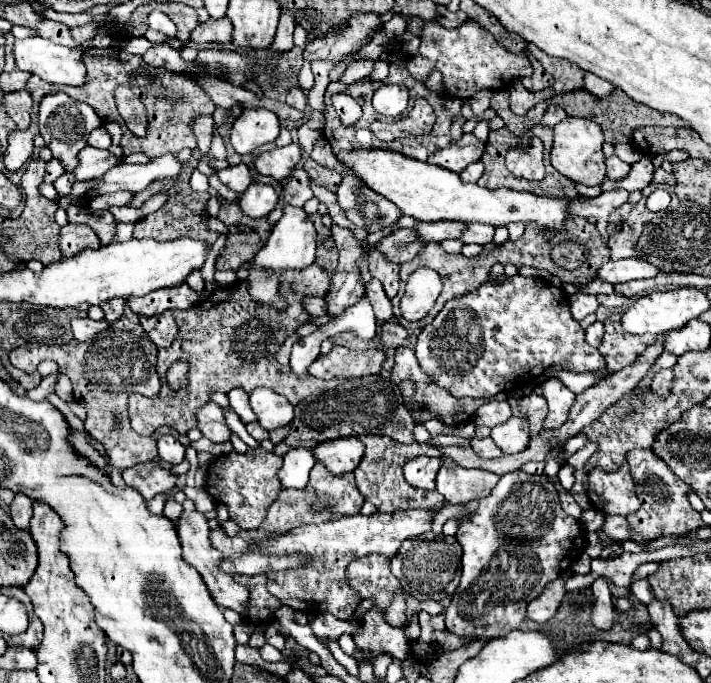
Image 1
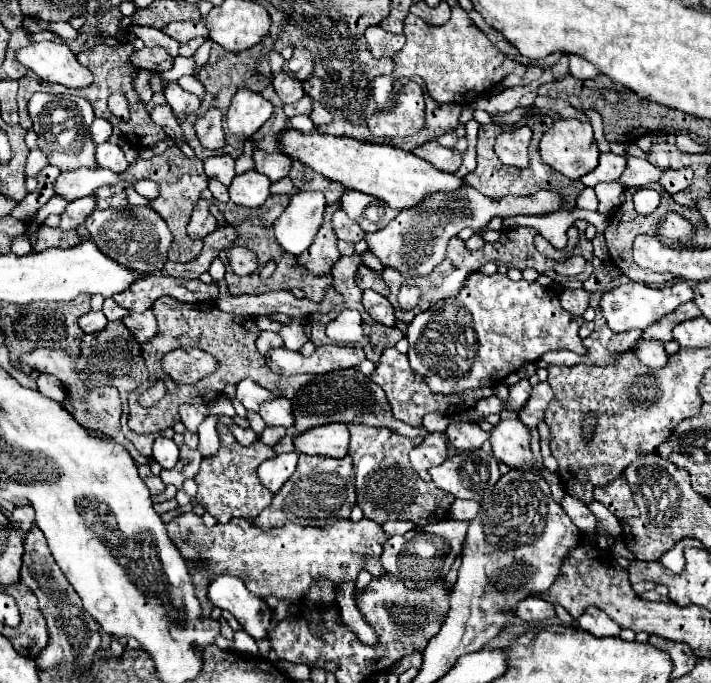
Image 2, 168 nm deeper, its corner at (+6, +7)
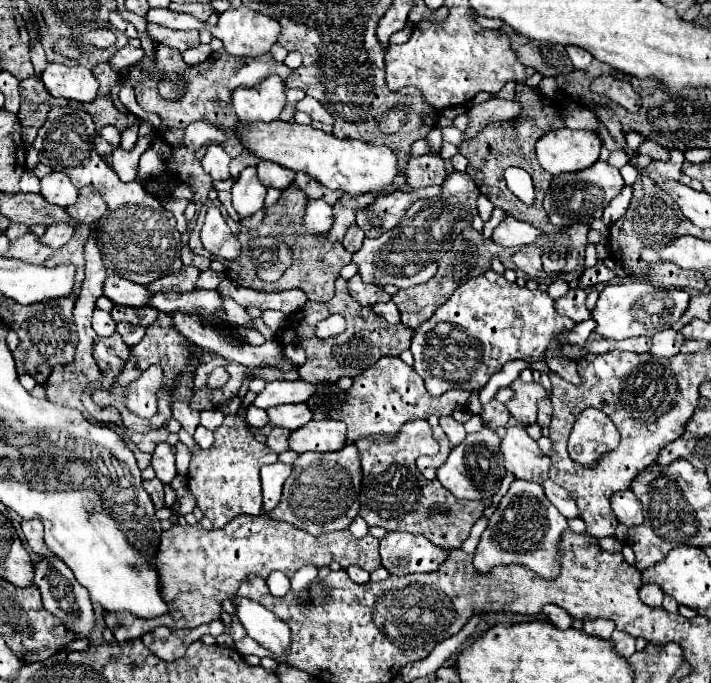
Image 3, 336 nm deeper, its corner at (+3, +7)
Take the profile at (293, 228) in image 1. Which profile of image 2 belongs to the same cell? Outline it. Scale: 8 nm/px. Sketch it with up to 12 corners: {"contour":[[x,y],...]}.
{"contour":[[298,192],[274,222],[284,252],[300,256],[322,224],[326,198]]}

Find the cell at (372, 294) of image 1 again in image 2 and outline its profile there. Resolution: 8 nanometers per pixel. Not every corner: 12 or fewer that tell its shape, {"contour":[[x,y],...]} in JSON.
{"contour":[[366,290],[362,304],[372,320],[396,324],[394,308],[384,296]]}

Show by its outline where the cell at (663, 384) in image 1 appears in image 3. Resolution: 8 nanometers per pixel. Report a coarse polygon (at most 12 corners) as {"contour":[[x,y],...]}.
{"contour":[[663,330],[653,336],[651,352],[671,358],[685,338],[677,330]]}

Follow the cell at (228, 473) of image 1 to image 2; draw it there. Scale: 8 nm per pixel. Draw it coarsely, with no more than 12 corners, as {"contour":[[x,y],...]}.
{"contour":[[228,426],[194,476],[196,502],[222,524],[272,502],[256,470],[274,450],[240,446]]}

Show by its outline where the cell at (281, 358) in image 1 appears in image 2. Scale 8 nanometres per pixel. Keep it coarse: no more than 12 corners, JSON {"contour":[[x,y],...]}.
{"contour":[[262,332],[256,340],[258,352],[282,348],[282,338],[276,332]]}

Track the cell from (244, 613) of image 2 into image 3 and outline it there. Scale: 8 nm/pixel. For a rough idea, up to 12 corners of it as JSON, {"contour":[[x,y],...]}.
{"contour":[[249,598],[237,602],[247,634],[279,664],[291,644],[285,622]]}

